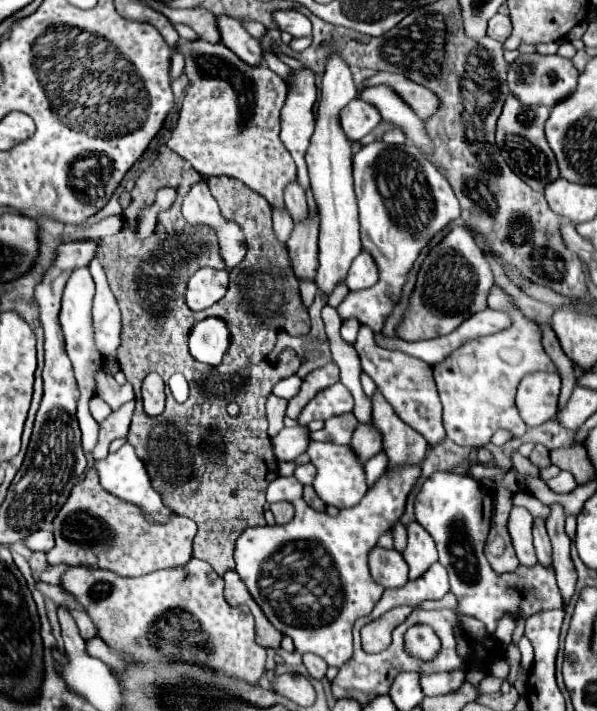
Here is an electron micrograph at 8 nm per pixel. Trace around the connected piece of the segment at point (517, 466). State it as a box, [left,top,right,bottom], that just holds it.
[512,452,539,478]

